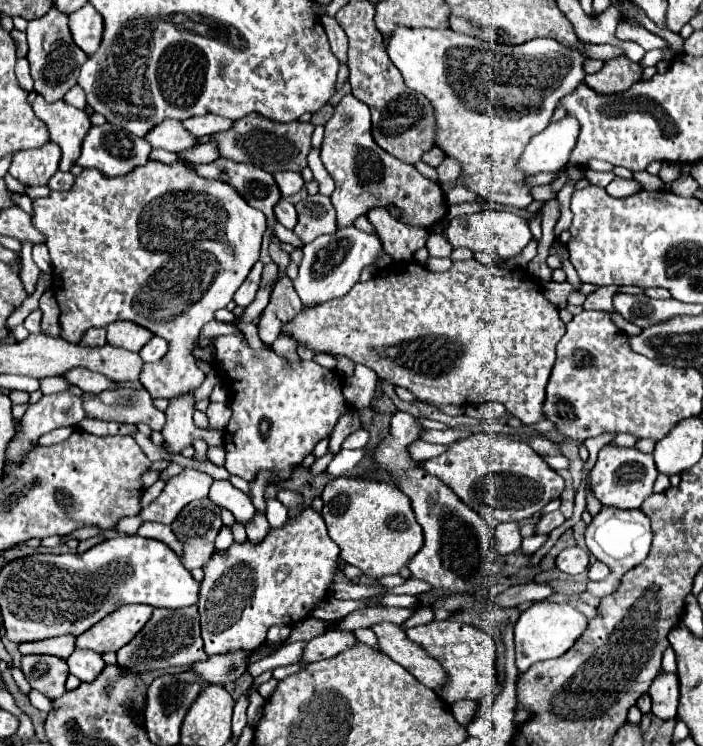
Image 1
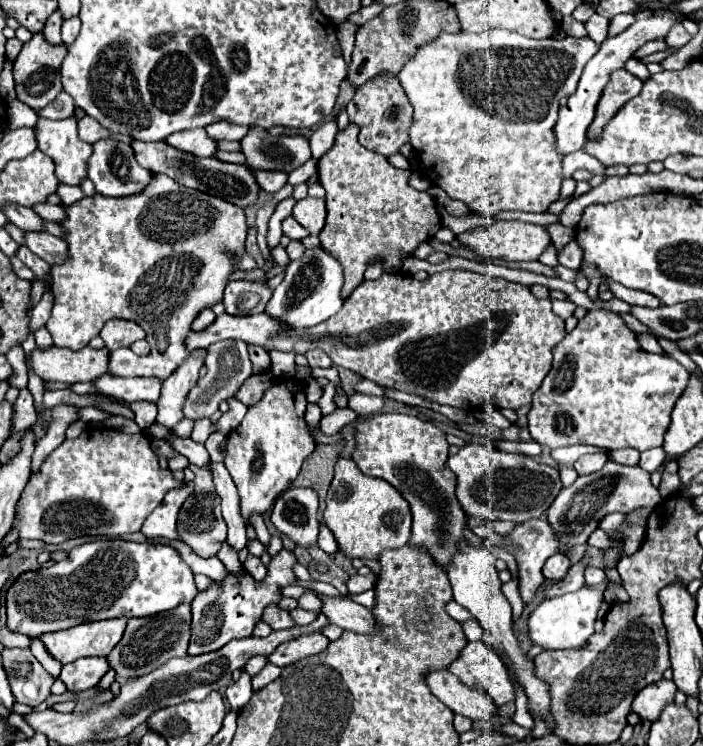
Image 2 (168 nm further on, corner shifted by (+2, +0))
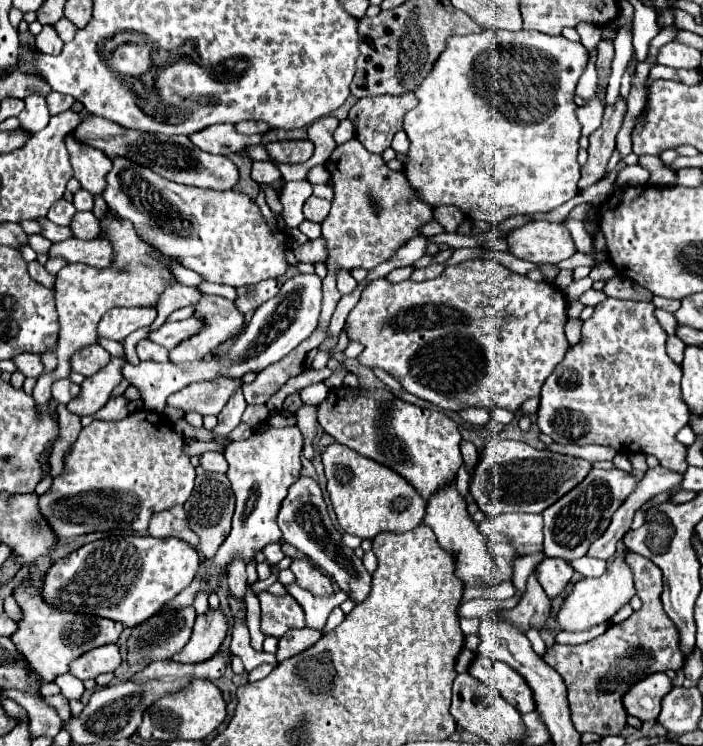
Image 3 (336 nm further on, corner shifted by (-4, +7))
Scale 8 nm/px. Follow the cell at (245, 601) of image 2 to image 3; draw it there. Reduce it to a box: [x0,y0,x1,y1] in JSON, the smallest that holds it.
[173,609,229,663]

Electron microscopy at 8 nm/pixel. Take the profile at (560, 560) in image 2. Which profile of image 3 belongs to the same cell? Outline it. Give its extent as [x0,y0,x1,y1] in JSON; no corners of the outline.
[537,557,573,599]

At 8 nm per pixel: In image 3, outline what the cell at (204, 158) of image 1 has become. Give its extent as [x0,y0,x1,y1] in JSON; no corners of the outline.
[259,184,283,216]

